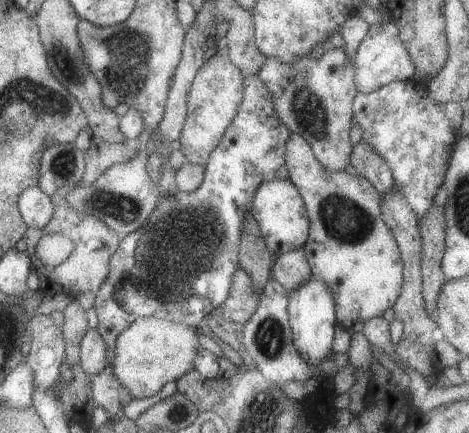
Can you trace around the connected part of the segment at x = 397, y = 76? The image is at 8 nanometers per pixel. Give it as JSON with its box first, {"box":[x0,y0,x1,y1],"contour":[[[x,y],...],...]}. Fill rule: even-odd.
{"box":[354,23,415,93],"contour":[[[373,23],[366,36],[358,44],[354,58],[354,78],[358,93],[369,93],[392,81],[410,80],[415,68],[406,47],[402,44],[399,30],[393,23]]]}

